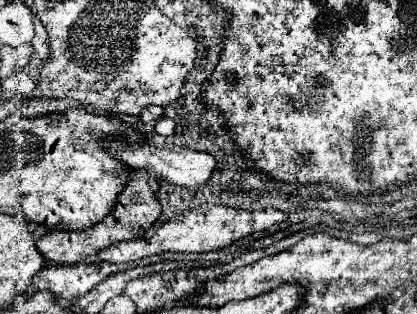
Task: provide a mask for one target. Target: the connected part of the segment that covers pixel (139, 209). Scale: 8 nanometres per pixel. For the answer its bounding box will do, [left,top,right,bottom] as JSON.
[36,169,162,265]

